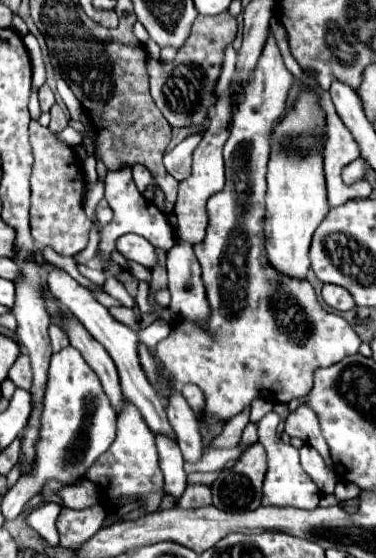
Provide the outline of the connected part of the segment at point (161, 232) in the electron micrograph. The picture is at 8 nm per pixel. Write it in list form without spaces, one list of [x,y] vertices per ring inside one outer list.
[[[122,165],[118,171],[110,171],[110,173],[108,173],[104,199],[108,201],[108,205],[110,205],[112,211],[114,211],[114,219],[112,219],[108,225],[104,225],[102,231],[100,231],[100,253],[102,253],[104,257],[110,257],[110,251],[114,249],[114,241],[116,241],[122,233],[136,233],[136,235],[142,235],[142,237],[148,239],[154,247],[162,247],[162,249],[166,249],[166,251],[174,245],[174,239],[176,239],[176,237],[172,237],[172,229],[170,229],[170,225],[168,225],[164,213],[140,195],[140,191],[136,189],[134,179],[132,179],[132,167],[130,167],[130,165]]]

